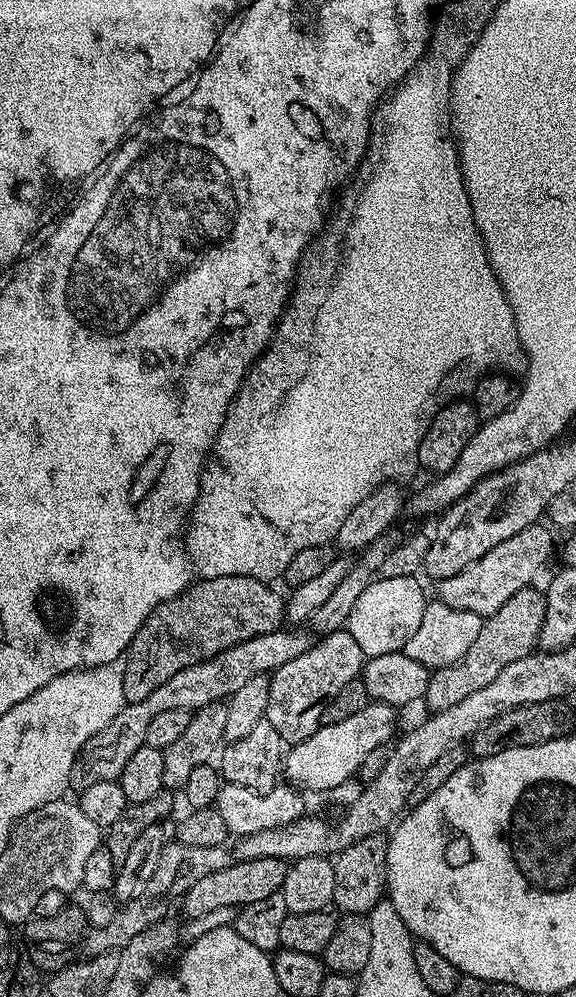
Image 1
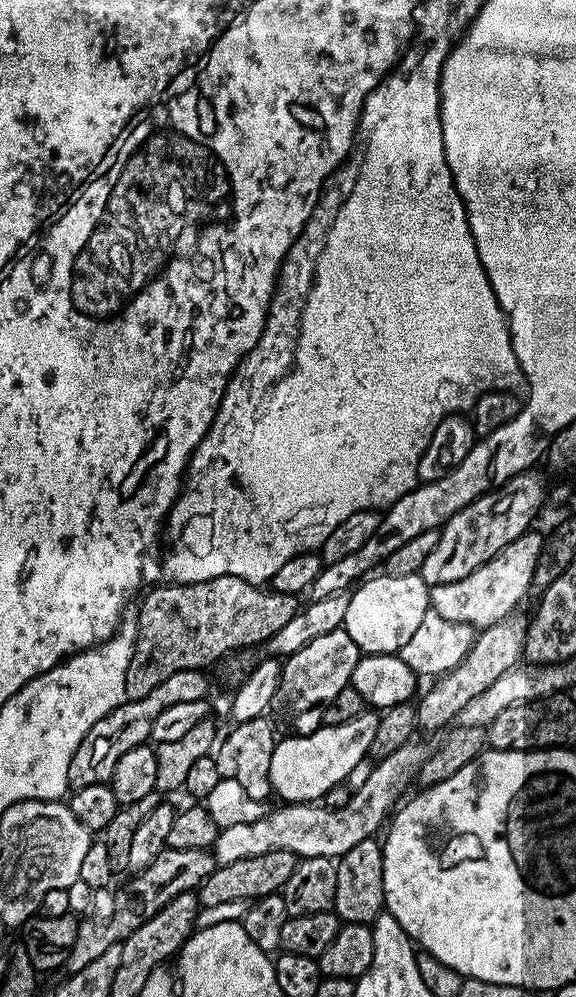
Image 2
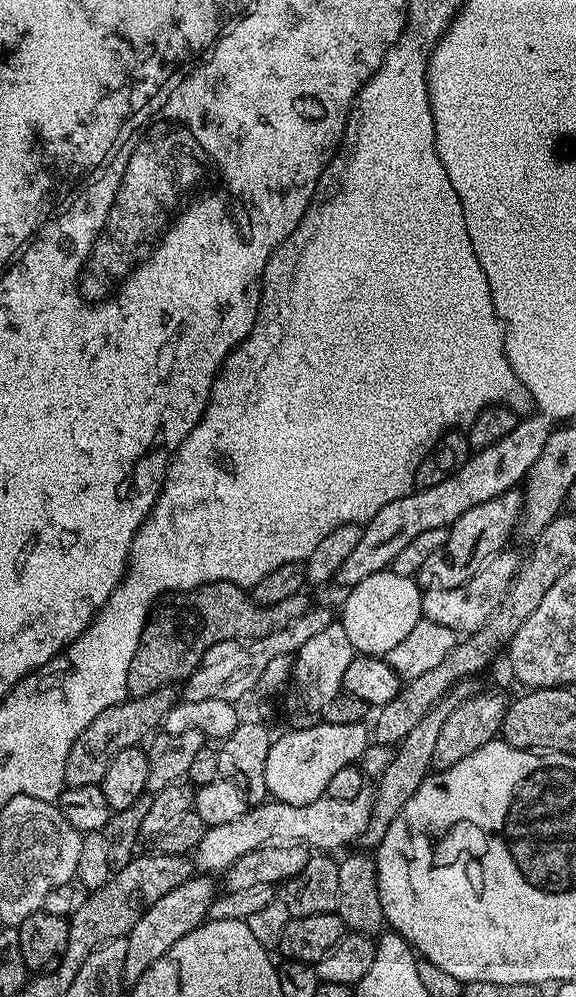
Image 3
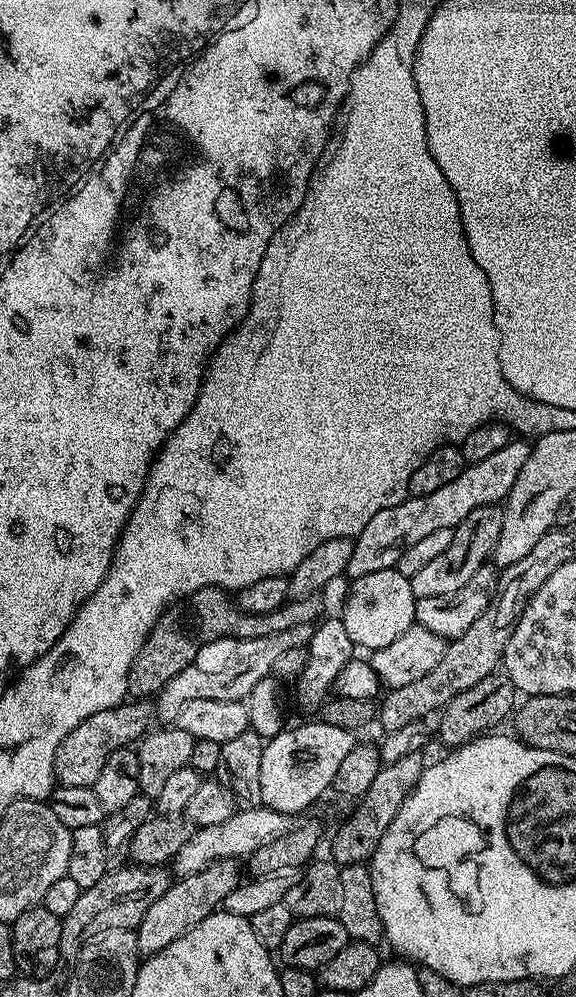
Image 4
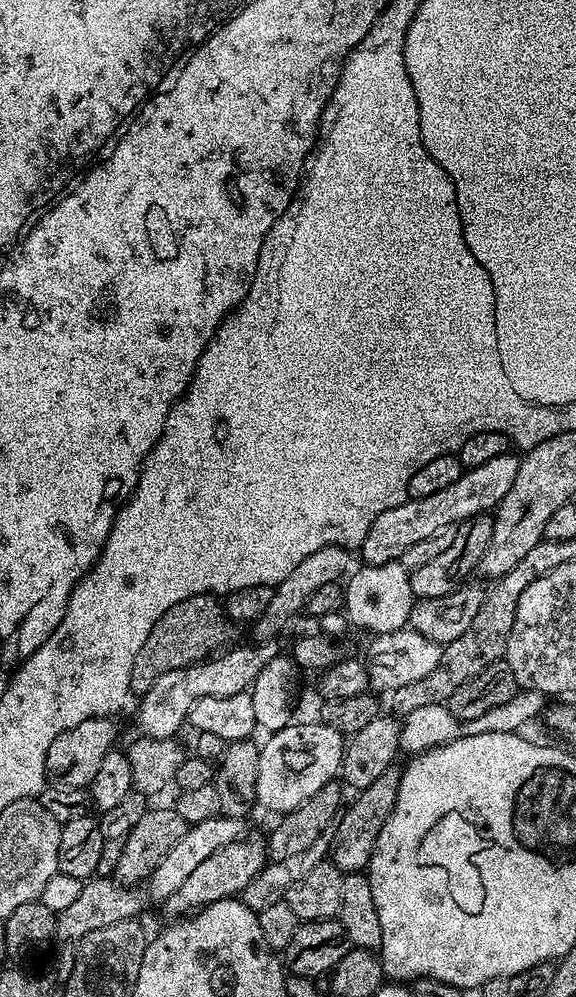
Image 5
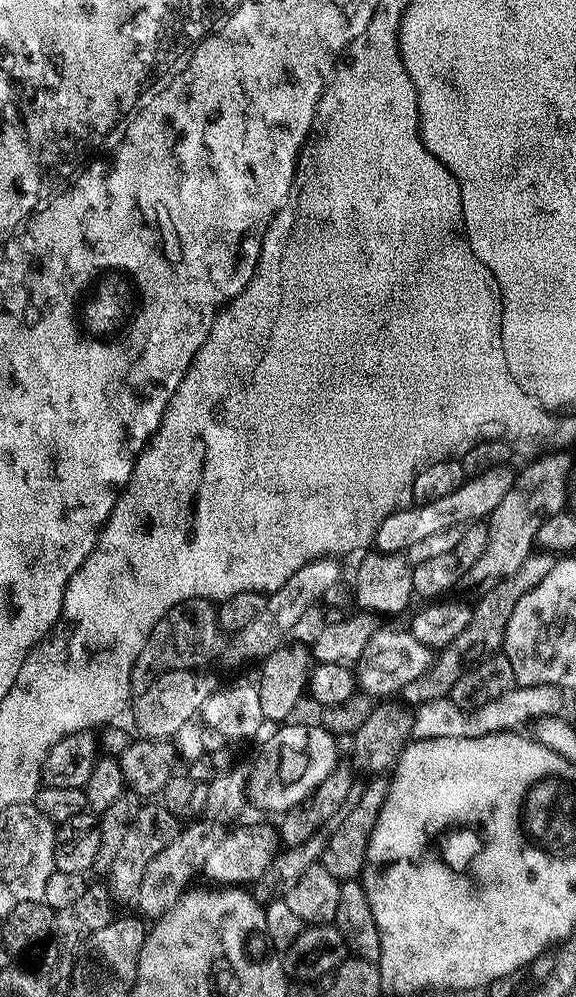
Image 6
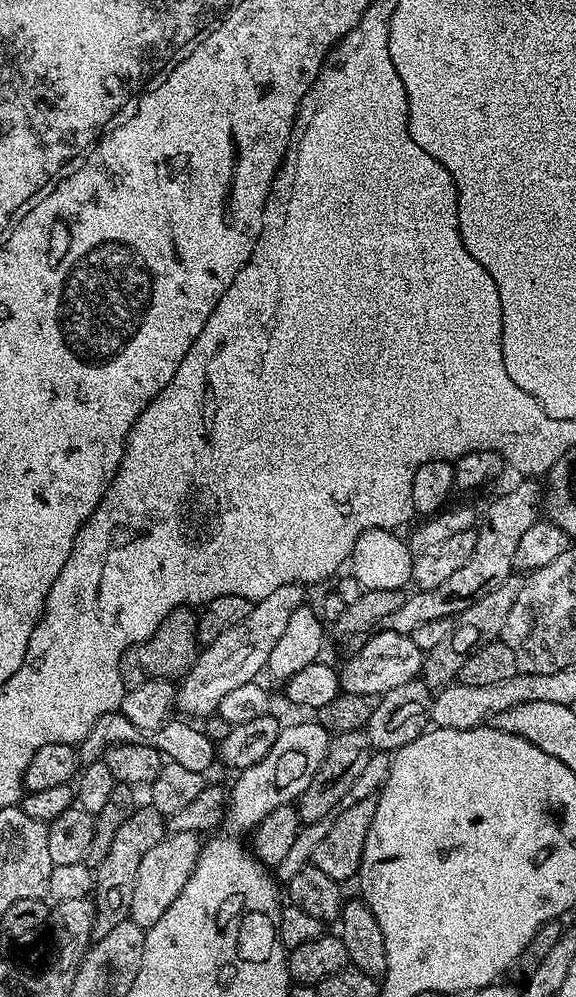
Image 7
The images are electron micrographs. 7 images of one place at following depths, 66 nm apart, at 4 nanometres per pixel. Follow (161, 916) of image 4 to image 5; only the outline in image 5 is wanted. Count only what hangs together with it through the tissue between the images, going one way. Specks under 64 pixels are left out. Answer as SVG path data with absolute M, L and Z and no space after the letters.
M249 835L222 846L222 850L214 850L206 862L202 862L190 873L190 878L178 886L178 891L172 894L168 900L163 901L162 908L168 918L184 918L189 915L190 910L199 910L208 904L219 900L227 900L243 893L245 886L254 882L254 878L269 863L268 845L265 837Z

